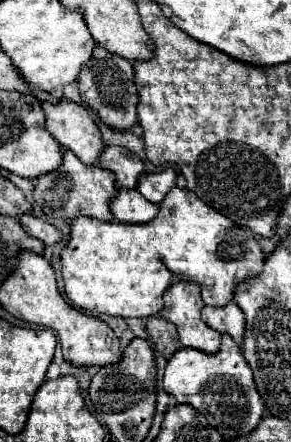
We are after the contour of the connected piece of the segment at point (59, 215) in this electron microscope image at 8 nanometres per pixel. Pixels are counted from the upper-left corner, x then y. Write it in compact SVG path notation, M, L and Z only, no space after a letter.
M65 150L63 164L41 178L37 178L33 198L43 208L43 212L49 218L57 220L73 220L77 216L91 216L101 222L113 220L113 214L109 210L109 202L117 196L115 190L115 178L113 172L103 170L99 166L87 166L83 164L71 150Z

